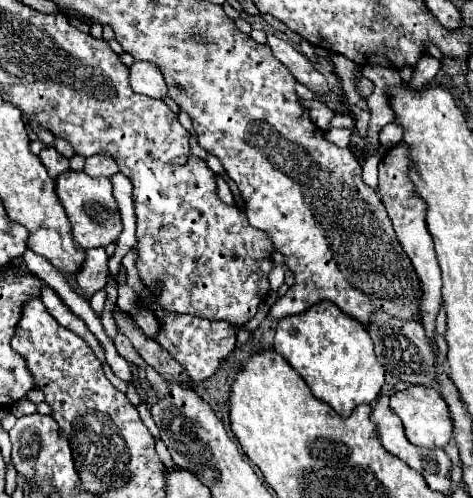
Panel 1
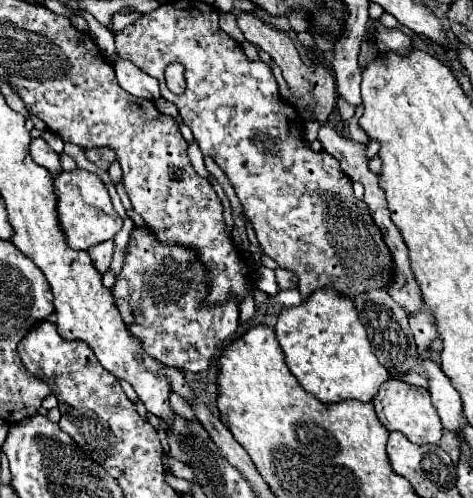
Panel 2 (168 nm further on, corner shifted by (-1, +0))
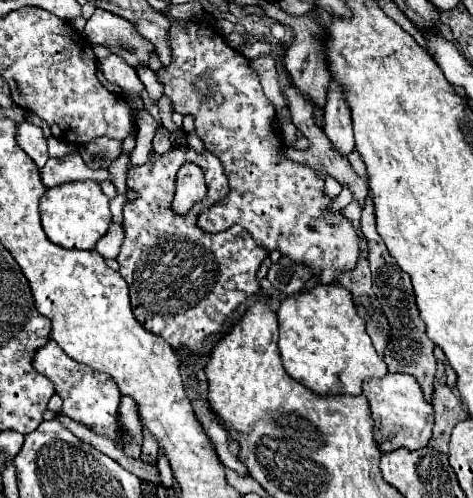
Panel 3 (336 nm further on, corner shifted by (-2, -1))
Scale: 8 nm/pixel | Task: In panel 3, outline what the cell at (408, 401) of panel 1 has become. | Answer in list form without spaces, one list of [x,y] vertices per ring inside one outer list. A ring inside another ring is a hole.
[[[387,373],[381,379],[369,379],[363,383],[363,393],[371,405],[371,419],[375,421],[375,439],[381,451],[393,451],[399,447],[421,449],[429,443],[435,423],[433,405],[425,401],[419,383],[413,375]]]

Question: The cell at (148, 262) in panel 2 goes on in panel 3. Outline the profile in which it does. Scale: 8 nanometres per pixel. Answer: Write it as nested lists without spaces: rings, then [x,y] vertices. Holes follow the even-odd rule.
[[[175,147],[165,155],[153,155],[145,165],[129,169],[127,187],[137,191],[137,199],[125,203],[123,209],[125,239],[117,261],[121,265],[119,275],[131,289],[133,315],[147,331],[161,335],[175,351],[185,351],[187,357],[199,359],[203,357],[207,339],[221,333],[239,303],[259,291],[255,273],[267,251],[239,225],[223,233],[207,233],[197,227],[199,213],[229,195],[223,165],[209,151],[197,153]],[[185,161],[195,161],[203,169],[209,191],[187,215],[175,215],[171,211],[175,179]]]

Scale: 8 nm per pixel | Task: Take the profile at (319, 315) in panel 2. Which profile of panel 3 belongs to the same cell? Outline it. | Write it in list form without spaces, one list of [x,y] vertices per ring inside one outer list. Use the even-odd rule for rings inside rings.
[[[315,285],[309,293],[287,297],[279,311],[279,351],[285,371],[319,395],[361,395],[363,381],[385,377],[387,365],[373,349],[365,321],[357,315],[351,293],[341,285]]]

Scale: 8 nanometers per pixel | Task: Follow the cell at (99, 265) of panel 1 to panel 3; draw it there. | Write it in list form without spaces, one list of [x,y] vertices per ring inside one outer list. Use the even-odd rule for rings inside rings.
[[[111,223],[107,235],[105,235],[101,241],[97,241],[95,251],[97,251],[103,259],[117,259],[121,243],[123,243],[123,227]]]

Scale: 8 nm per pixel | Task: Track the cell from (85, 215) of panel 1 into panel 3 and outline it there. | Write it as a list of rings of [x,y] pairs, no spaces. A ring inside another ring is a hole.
[[[73,181],[59,187],[47,189],[39,203],[41,225],[47,237],[65,249],[93,249],[95,243],[109,231],[111,227],[111,211],[109,199],[101,191],[97,181]]]

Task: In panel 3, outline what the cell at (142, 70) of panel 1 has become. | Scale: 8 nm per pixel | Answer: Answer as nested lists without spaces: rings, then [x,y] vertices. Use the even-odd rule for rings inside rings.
[[[109,55],[109,57],[101,59],[101,61],[99,61],[99,67],[101,67],[101,71],[105,73],[107,81],[119,85],[123,91],[133,93],[133,95],[141,95],[141,93],[143,93],[145,85],[143,85],[143,81],[139,79],[137,71],[135,71],[133,67],[129,67],[129,65],[125,63],[125,59],[121,59],[119,55]]]

